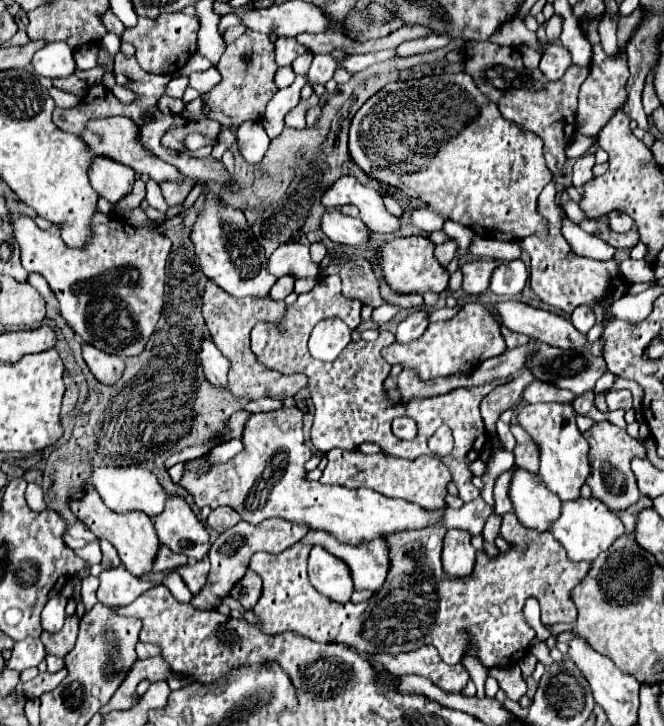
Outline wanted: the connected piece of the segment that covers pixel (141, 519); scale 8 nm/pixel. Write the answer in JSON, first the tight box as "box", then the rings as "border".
{"box":[68,483,160,577],"border":[[[84,483],[84,485],[82,485],[82,491],[84,491],[84,497],[80,497],[80,499],[70,497],[70,501],[68,501],[72,513],[74,513],[82,523],[86,523],[86,527],[88,527],[98,539],[106,539],[106,541],[110,541],[110,543],[116,547],[116,551],[118,551],[118,555],[120,555],[124,567],[126,567],[132,575],[138,577],[138,575],[142,575],[142,573],[148,573],[150,567],[152,567],[152,559],[154,559],[154,555],[156,555],[156,551],[158,551],[158,545],[160,545],[160,543],[158,543],[158,537],[156,537],[156,533],[154,533],[154,529],[152,529],[150,517],[148,517],[146,513],[140,513],[140,511],[116,513],[116,511],[108,509],[108,507],[102,503],[100,495],[96,493],[96,489],[94,489],[90,483]]]}

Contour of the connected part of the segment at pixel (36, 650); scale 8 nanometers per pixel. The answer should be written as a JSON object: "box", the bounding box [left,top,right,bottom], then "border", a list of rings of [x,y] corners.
{"box":[6,639,46,671],"border":[[[24,639],[14,645],[12,655],[6,661],[6,667],[14,671],[22,671],[26,667],[36,667],[44,657],[46,657],[46,651],[40,639]]]}

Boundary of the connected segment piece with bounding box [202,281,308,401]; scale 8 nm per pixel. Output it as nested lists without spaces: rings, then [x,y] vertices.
[[[212,281],[206,283],[204,287],[204,297],[202,297],[202,315],[206,321],[206,327],[210,331],[210,337],[214,345],[224,353],[224,357],[230,361],[230,371],[228,371],[228,389],[232,391],[234,397],[238,399],[248,399],[254,401],[258,397],[274,397],[274,399],[284,399],[296,395],[300,389],[308,387],[308,377],[302,373],[296,375],[284,375],[278,371],[270,371],[262,365],[256,363],[248,349],[250,341],[250,331],[256,323],[266,321],[266,323],[280,323],[282,315],[286,313],[286,303],[284,301],[272,301],[270,297],[264,299],[254,299],[254,297],[244,297],[236,299],[216,287]]]

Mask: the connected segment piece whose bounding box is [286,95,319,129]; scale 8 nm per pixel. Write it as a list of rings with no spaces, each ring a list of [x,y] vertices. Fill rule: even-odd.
[[[311,95],[308,99],[302,99],[292,111],[288,111],[288,115],[286,115],[286,127],[304,129],[306,127],[306,121],[304,121],[306,111],[318,104],[319,97],[316,97],[316,95]]]

